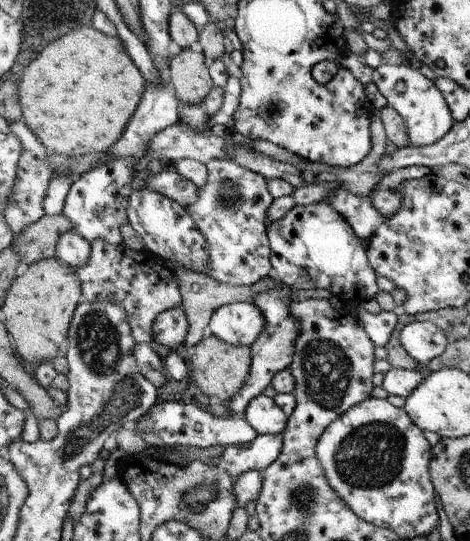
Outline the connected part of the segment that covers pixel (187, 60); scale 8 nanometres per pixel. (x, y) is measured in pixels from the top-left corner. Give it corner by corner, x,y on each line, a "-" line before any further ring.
183,49
172,57
168,63
175,96
183,103
201,104
213,88
214,81
209,77
203,55
193,53
191,49

